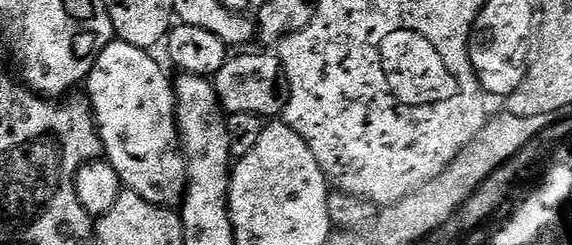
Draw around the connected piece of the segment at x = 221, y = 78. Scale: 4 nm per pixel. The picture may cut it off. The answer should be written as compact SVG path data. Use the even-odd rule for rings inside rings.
M244 50L241 56L236 54L229 55L228 60L222 66L222 70L218 70L218 74L214 77L216 85L216 93L220 99L220 106L228 114L258 114L265 118L276 118L283 113L286 102L288 101L288 79L284 73L284 67L280 61L279 55L270 53L268 50L260 50L264 52L248 52L252 50Z

